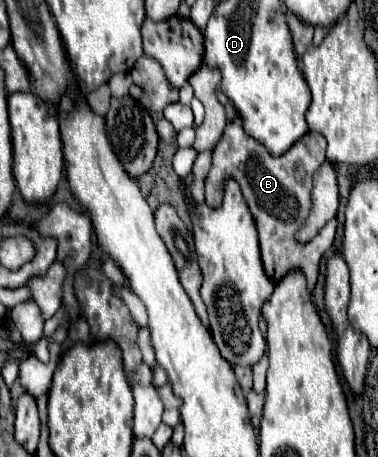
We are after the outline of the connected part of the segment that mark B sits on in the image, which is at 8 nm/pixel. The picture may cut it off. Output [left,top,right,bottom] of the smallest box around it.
[206,118,336,290]

